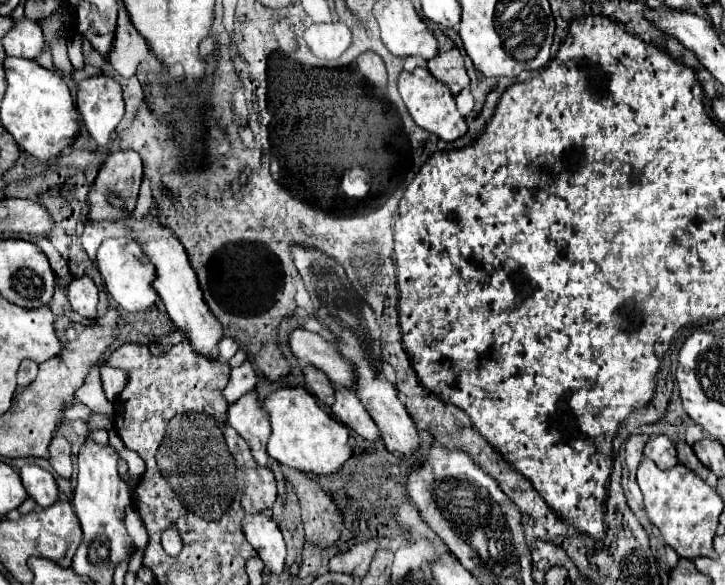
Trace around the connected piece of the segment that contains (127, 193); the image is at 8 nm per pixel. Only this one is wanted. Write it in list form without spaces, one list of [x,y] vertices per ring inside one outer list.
[[[133,150],[111,152],[105,158],[105,162],[103,162],[103,166],[101,166],[91,190],[89,190],[89,196],[87,196],[89,214],[87,214],[87,218],[95,220],[95,222],[125,218],[121,214],[121,210],[117,210],[117,206],[109,206],[109,194],[117,194],[117,198],[121,198],[121,202],[125,204],[127,214],[133,212],[135,202],[137,202],[137,194],[139,194],[139,186],[141,186],[141,176],[143,176],[143,164],[141,164],[141,158],[139,158],[137,152],[133,152]]]

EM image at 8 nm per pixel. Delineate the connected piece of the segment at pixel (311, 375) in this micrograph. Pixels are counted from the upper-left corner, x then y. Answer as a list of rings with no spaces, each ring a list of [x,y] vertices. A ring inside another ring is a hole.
[[[307,366],[305,368],[305,380],[307,380],[307,386],[309,390],[317,396],[317,400],[325,406],[333,406],[333,390],[335,390],[335,384],[329,380],[329,376],[321,370],[317,370],[315,366]]]

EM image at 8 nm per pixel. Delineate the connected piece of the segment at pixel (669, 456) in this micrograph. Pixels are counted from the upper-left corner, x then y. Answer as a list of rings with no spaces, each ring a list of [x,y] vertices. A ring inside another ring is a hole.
[[[653,436],[643,450],[645,458],[651,458],[659,468],[673,468],[679,460],[677,460],[677,452],[673,442],[667,436]]]

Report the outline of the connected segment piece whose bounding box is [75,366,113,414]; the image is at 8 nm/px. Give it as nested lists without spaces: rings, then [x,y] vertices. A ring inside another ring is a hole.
[[[91,366],[85,382],[81,384],[79,390],[75,390],[75,400],[89,406],[93,412],[103,412],[103,414],[113,412],[113,404],[105,398],[103,386],[101,386],[99,366]]]

